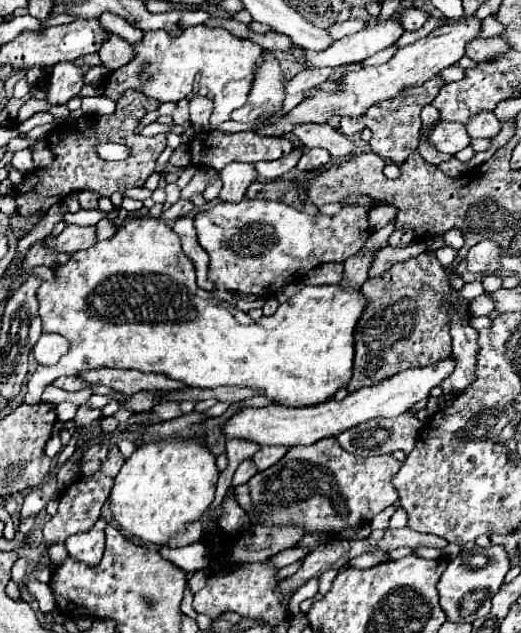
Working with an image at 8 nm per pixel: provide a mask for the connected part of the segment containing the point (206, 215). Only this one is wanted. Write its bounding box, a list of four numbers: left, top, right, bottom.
[195,199,369,297]

